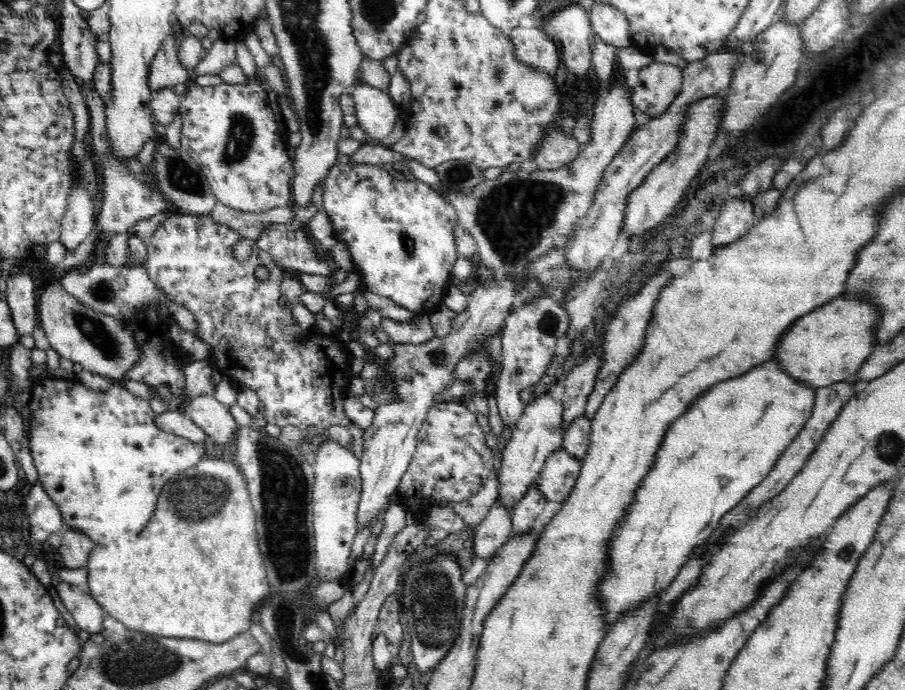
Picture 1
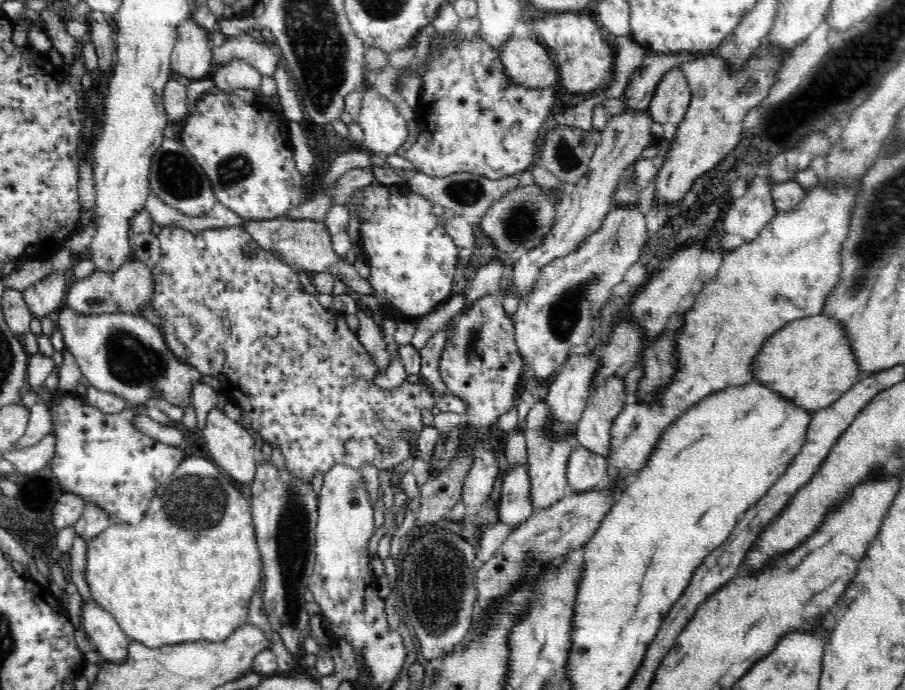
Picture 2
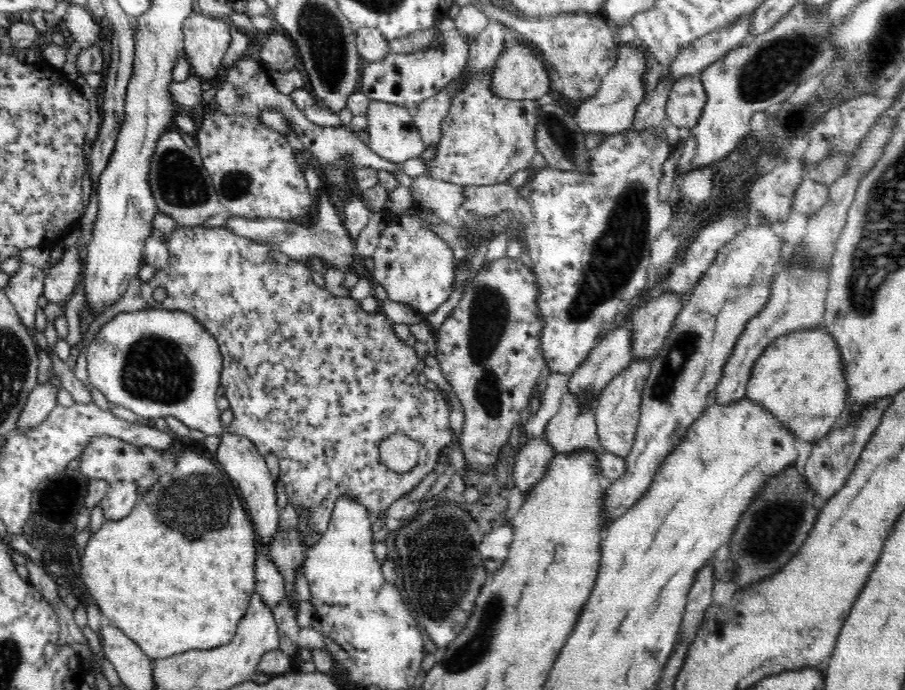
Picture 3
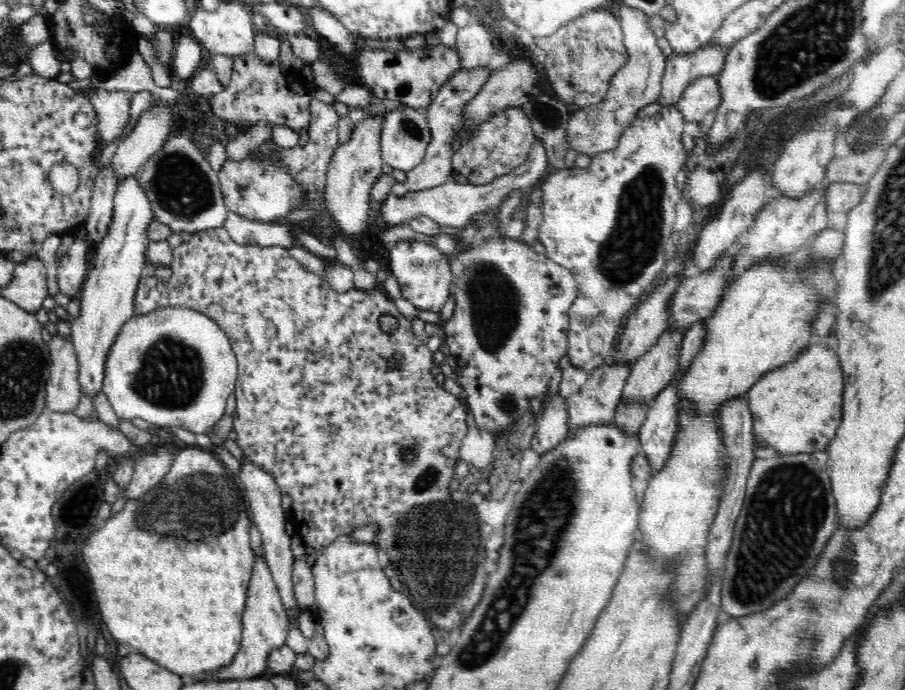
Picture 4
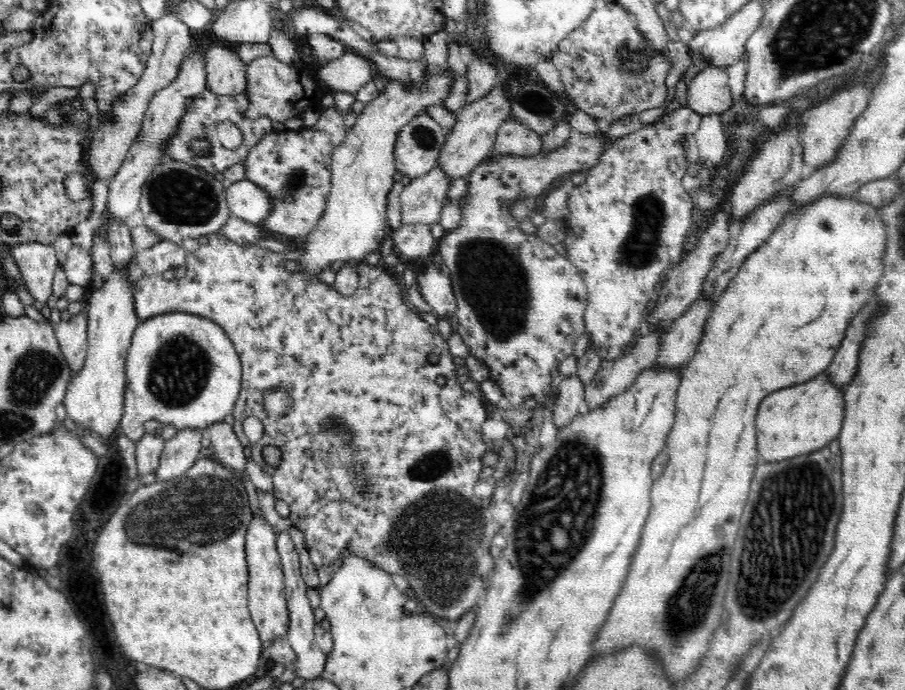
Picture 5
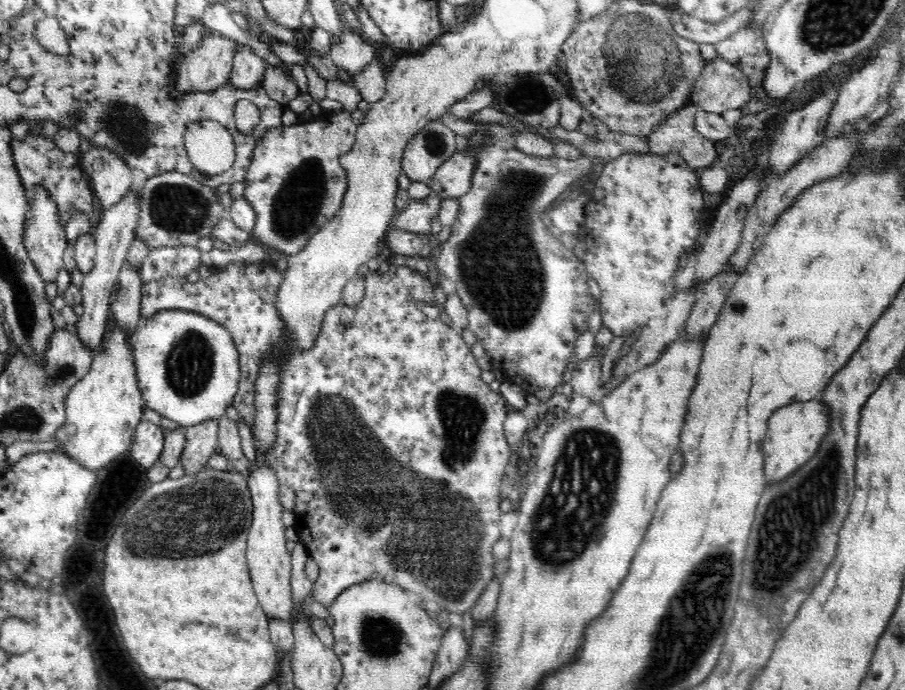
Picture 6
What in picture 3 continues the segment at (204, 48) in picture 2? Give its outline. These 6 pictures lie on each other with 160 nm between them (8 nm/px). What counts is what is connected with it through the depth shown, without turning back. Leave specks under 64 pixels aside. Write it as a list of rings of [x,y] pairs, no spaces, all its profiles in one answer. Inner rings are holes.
[[[194,10],[183,22],[183,51],[191,65],[191,74],[209,83],[217,82],[222,74],[222,59],[232,42],[228,18],[214,18]]]

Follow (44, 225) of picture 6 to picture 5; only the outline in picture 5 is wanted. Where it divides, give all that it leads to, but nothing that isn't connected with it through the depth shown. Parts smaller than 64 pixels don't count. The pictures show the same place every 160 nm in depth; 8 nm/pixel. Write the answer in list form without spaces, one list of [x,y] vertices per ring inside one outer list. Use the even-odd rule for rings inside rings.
[[[34,241],[13,245],[9,249],[29,294],[45,304],[52,296],[53,278],[59,267],[54,247]]]

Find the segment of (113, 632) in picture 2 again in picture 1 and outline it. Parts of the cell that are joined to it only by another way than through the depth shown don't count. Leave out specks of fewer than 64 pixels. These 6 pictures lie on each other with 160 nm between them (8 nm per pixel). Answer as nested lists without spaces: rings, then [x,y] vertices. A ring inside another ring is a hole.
[[[65,582],[54,586],[64,606],[70,611],[77,624],[77,631],[82,635],[98,634],[104,630],[105,610],[91,594]]]

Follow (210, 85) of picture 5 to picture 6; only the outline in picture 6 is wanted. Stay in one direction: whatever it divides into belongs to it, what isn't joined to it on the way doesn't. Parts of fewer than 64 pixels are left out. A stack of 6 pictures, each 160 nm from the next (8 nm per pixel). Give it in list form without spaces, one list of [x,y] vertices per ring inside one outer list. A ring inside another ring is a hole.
[[[237,44],[231,78],[228,82],[239,90],[251,90],[264,81],[268,66],[268,62],[257,55],[248,44]]]

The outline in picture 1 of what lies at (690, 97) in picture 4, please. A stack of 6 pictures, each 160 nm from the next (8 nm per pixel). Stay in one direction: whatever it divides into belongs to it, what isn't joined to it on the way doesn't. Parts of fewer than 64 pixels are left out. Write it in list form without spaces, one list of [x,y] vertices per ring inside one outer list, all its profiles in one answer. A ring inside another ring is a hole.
[[[648,64],[640,70],[639,81],[633,86],[633,104],[652,119],[663,116],[680,94],[682,82],[683,70],[674,64]]]

